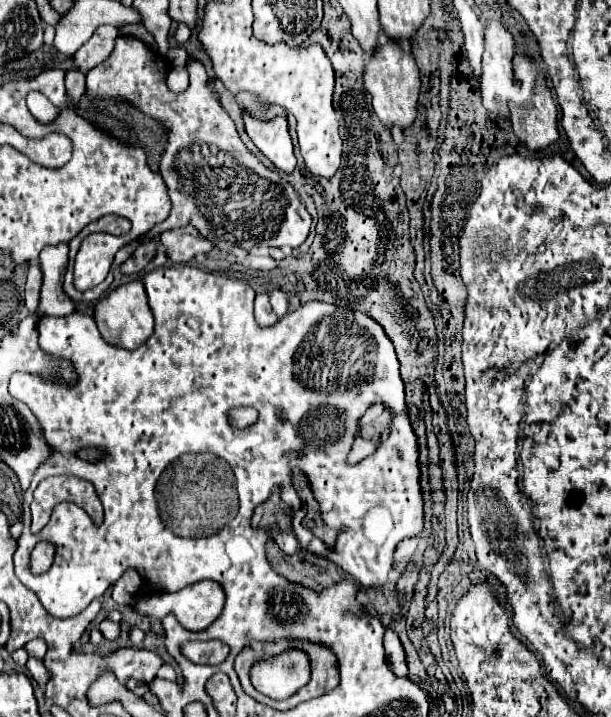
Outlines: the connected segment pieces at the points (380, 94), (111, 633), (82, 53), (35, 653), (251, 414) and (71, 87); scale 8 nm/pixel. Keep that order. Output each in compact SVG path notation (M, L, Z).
M382 39L376 53L366 59L364 87L372 97L372 109L376 111L386 129L400 127L402 131L406 131L408 127L412 127L418 113L416 105L420 95L420 73L408 47L396 41Z
M104 619L104 621L100 623L100 631L102 631L102 635L104 635L106 639L116 639L118 633L120 633L120 625L118 625L118 623L112 623L110 619Z
M100 25L94 35L92 35L92 41L84 43L78 53L74 55L74 63L76 67L86 73L90 71L94 65L102 63L114 49L114 39L118 37L118 29L114 25Z
M32 639L32 641L28 641L28 643L24 645L24 649L26 649L26 653L28 653L30 657L42 659L44 653L46 653L46 643L44 643L42 639Z
M234 409L230 411L230 421L234 427L248 427L256 421L256 411L254 409Z
M68 69L66 71L66 89L70 91L72 99L80 99L86 85L84 85L84 75L78 69Z

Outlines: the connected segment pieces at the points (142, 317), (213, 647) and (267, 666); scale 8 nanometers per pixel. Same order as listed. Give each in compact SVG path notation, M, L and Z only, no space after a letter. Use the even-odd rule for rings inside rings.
M130 281L102 297L94 307L94 319L106 343L114 347L138 349L154 331L154 317L148 307L148 297L142 281Z
M194 641L194 643L188 643L188 645L182 645L182 653L194 663L216 665L222 659L226 659L228 649L226 649L226 643L222 643L222 641L208 641L208 643Z
M288 649L286 653L256 661L250 681L256 691L280 701L304 687L310 672L308 655L302 649Z

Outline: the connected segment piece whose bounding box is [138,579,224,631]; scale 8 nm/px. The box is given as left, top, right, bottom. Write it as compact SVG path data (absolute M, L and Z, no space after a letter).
M198 581L194 585L184 587L178 593L150 593L146 595L146 601L142 601L142 605L138 605L138 611L150 617L166 617L170 611L178 617L178 621L190 629L190 631L202 631L204 627L208 627L222 611L224 607L224 591L218 583L214 581Z

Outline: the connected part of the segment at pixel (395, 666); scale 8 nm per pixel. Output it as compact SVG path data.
M386 629L384 649L386 649L386 657L388 657L388 663L390 663L390 669L392 669L398 677L406 677L406 675L408 675L406 653L404 653L404 647L402 647L398 635L396 635L392 629Z

